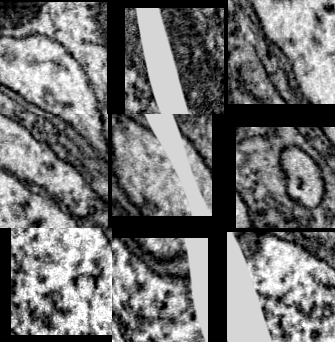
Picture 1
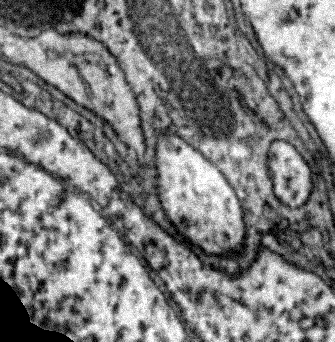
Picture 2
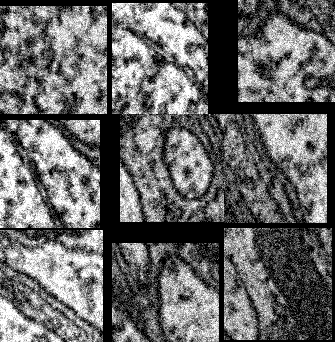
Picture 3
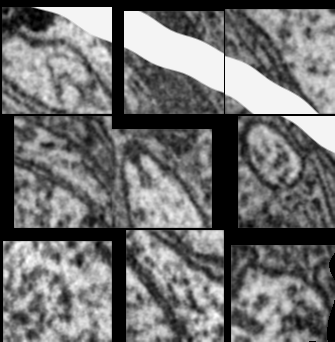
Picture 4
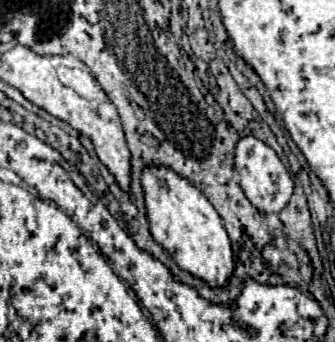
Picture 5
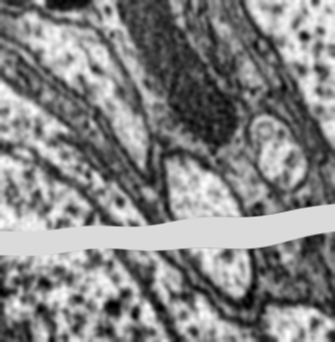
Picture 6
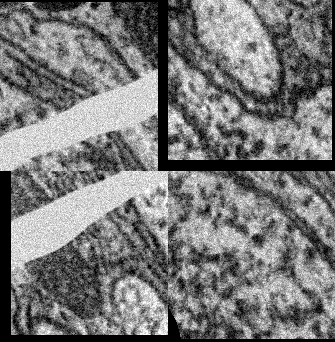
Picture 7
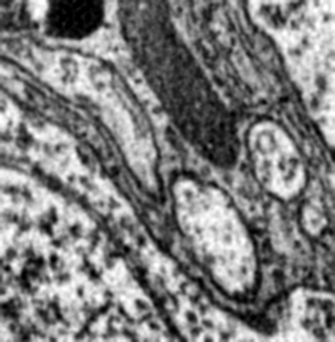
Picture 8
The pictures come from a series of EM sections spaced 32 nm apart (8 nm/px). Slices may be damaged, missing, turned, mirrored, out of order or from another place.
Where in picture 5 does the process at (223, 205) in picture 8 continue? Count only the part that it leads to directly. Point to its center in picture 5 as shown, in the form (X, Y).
(181, 219)

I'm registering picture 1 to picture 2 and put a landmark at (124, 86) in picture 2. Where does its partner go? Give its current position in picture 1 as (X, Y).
(88, 89)

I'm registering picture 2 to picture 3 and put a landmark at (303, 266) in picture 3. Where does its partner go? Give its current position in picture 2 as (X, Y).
(181, 51)

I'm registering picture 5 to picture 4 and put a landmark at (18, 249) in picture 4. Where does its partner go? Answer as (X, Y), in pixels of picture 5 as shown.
(17, 256)

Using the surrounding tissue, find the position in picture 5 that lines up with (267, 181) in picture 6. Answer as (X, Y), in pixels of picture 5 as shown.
(252, 203)

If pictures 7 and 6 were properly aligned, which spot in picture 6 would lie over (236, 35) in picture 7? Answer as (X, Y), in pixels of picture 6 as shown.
(210, 211)

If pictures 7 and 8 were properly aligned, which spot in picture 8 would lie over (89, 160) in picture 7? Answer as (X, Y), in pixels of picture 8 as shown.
(75, 151)

